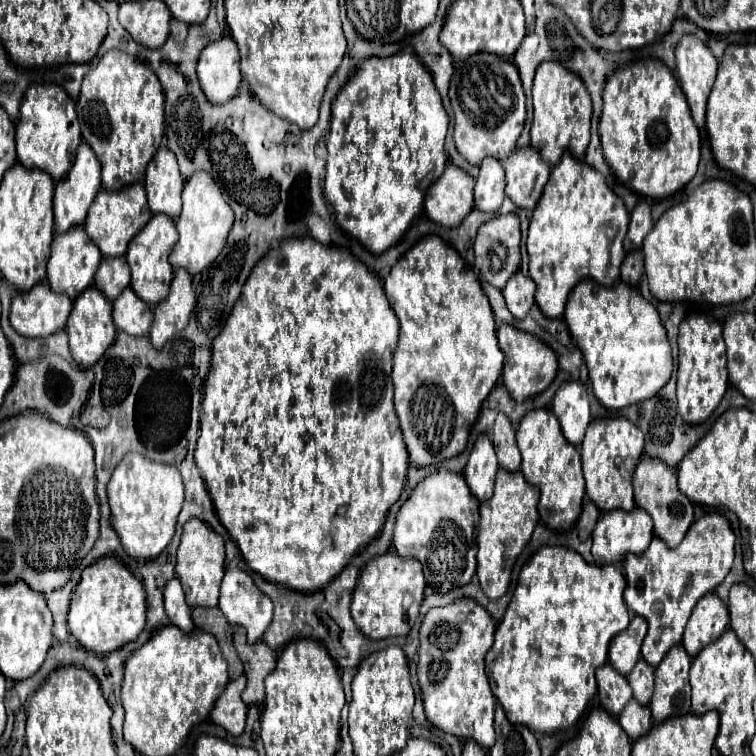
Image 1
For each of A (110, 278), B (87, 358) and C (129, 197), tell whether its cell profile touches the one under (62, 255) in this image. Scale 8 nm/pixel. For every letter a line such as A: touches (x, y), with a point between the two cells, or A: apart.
A: touches (97, 270)
B: touches (82, 292)
C: touches (92, 241)

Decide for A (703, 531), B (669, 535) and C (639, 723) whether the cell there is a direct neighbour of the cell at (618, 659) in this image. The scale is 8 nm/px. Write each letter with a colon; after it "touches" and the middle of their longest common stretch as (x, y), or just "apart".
A: touches (646, 632)
B: apart
C: apart

